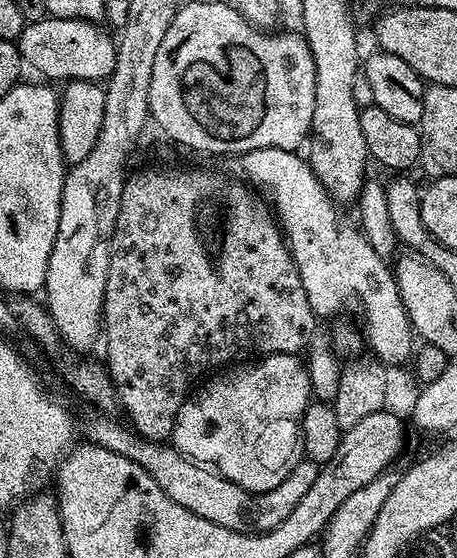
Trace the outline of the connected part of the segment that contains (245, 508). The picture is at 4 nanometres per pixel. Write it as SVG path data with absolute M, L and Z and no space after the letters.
M90 411L86 421L90 424L86 429L85 437L89 444L104 447L116 455L124 455L128 459L132 459L132 463L140 463L140 467L144 467L144 471L148 471L148 475L152 475L152 479L156 479L160 491L164 491L168 495L168 499L180 503L180 507L184 507L196 515L206 517L229 529L243 531L275 529L281 521L288 519L288 515L292 515L292 507L296 507L296 503L300 503L300 499L304 499L304 495L308 495L312 483L316 483L316 475L320 468L315 461L299 459L292 467L288 479L284 479L284 483L280 483L280 487L272 487L272 491L267 493L249 493L247 489L233 485L219 473L215 473L213 469L191 461L189 457L185 457L169 444L160 441L139 440L117 416L107 416L104 413Z

